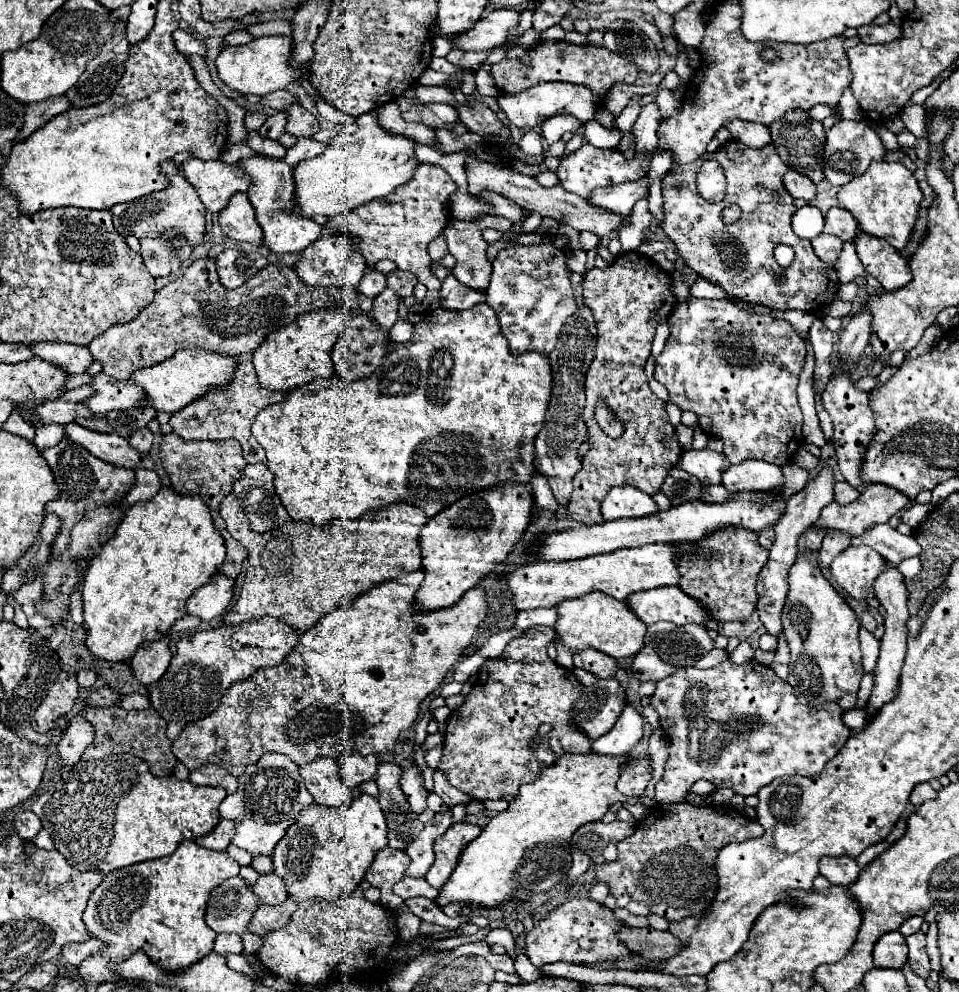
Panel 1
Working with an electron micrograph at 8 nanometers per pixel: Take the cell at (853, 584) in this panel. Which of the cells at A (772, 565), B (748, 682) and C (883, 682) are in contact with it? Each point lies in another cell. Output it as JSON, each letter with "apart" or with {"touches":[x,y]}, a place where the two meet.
{"A":"apart","B":"apart","C":{"touches":[876,577]}}

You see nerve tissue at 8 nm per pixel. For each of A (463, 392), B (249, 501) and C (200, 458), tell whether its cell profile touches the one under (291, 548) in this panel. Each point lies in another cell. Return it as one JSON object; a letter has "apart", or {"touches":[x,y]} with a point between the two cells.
{"A":{"touches":[363,514]},"B":{"touches":[249,520]},"C":{"touches":[228,530]}}

